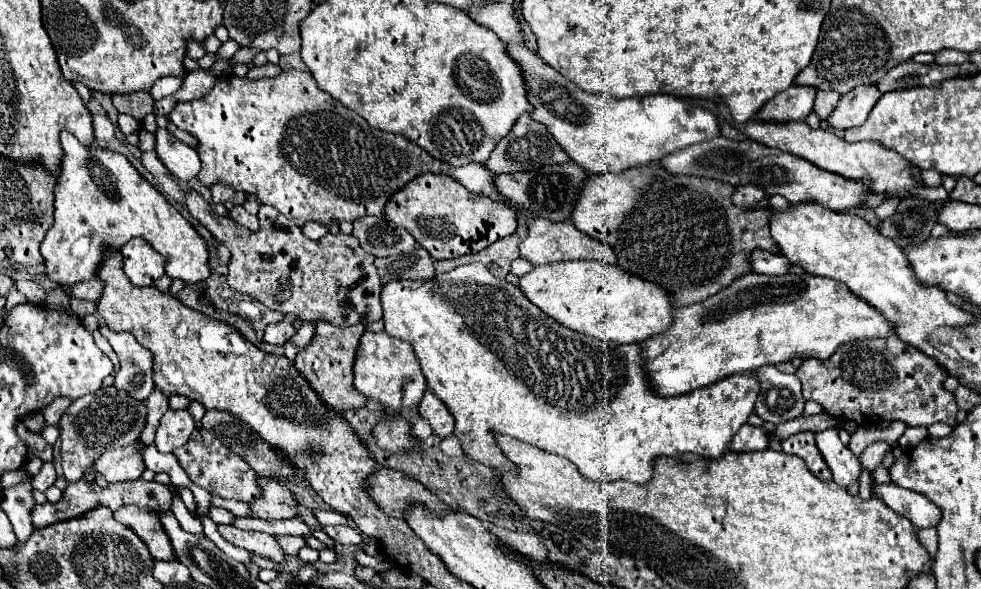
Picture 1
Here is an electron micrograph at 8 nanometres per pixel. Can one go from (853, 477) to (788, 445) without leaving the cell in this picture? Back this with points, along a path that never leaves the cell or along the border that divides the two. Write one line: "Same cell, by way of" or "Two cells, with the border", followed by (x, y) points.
Two cells, with the border (815, 433), (817, 447), (833, 474), (833, 480)

